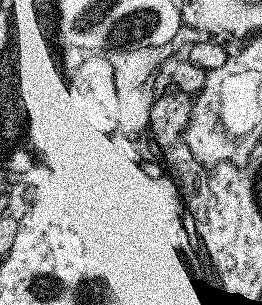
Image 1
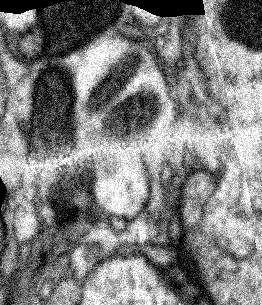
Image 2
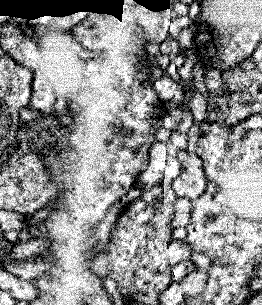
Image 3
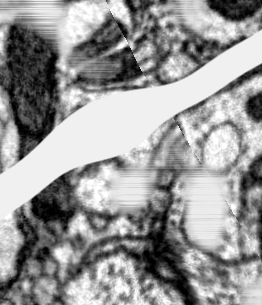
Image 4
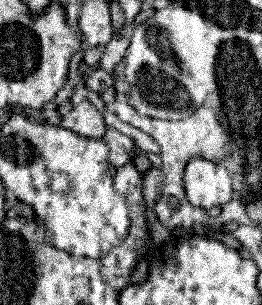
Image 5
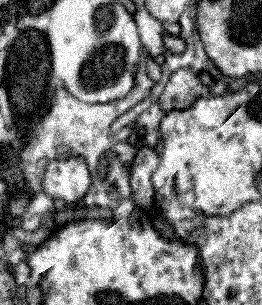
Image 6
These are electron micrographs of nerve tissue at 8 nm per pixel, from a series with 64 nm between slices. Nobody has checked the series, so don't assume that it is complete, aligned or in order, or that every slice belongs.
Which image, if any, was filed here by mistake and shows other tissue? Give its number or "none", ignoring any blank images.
3

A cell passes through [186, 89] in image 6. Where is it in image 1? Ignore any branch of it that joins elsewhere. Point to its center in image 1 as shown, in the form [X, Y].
[204, 56]

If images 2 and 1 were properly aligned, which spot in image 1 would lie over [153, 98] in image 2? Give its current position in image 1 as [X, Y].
[160, 7]

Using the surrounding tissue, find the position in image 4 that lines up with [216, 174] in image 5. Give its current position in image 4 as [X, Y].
[89, 185]

